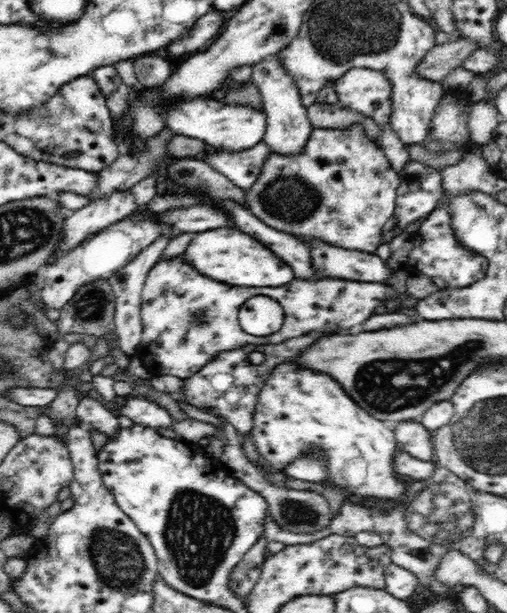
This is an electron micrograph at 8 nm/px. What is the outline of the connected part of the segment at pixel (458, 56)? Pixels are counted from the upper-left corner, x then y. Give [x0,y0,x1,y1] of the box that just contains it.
[416,37,478,81]

